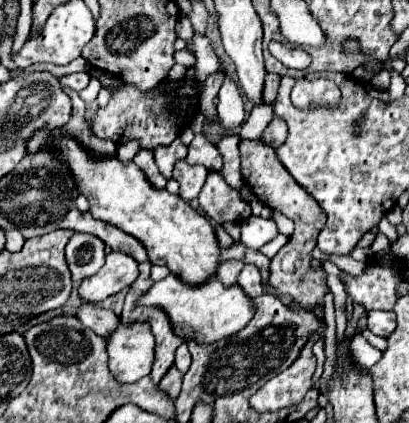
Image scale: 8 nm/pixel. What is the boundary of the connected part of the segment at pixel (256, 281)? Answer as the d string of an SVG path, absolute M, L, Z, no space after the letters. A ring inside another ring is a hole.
M244 265L240 277L238 277L238 283L242 285L244 293L248 293L248 297L258 297L264 293L264 287L262 287L262 277L260 277L260 269L256 265Z

